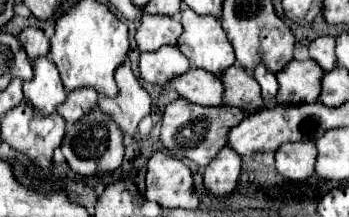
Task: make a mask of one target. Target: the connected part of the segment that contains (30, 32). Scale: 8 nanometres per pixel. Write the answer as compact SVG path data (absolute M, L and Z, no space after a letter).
M26 27L20 35L18 35L20 43L24 45L26 53L30 55L30 59L36 59L40 55L48 55L48 37L36 29L36 27Z

